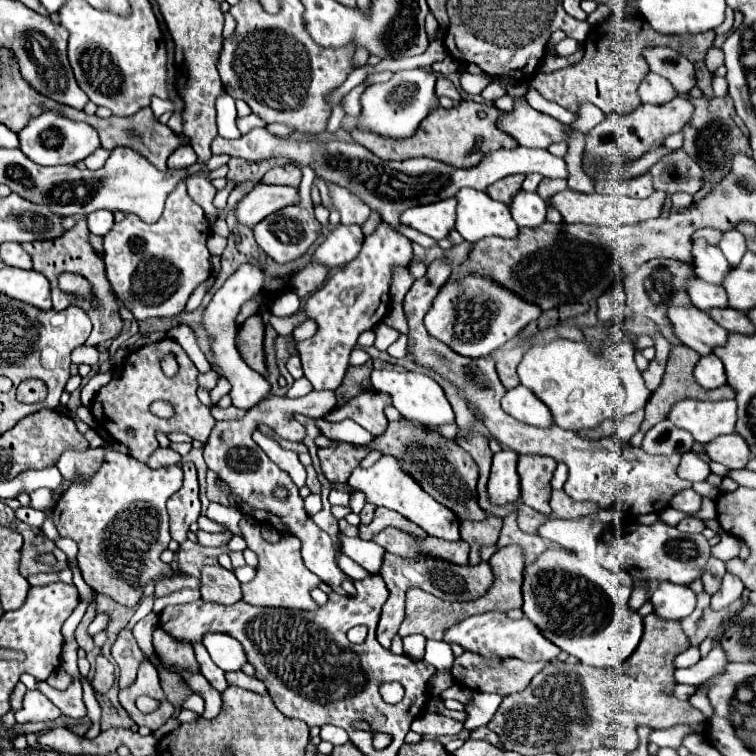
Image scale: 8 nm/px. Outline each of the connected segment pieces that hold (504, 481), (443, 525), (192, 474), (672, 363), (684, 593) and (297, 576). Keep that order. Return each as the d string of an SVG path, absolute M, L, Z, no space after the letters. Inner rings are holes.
M500 450L492 458L492 472L488 478L488 496L496 506L514 504L520 498L520 480L516 474L518 454L512 450Z
M382 456L374 466L370 468L362 468L358 466L352 476L348 478L348 486L352 486L354 490L362 490L366 494L366 500L376 504L376 506L384 506L384 508L390 508L398 514L402 514L404 518L416 522L426 534L430 536L436 536L436 538L442 538L442 540L460 540L460 534L458 534L458 528L460 528L460 522L456 518L456 514L452 510L448 510L446 506L438 504L430 494L426 494L410 474L402 472L400 468L400 462L396 462L396 458L390 458L390 456Z
M192 462L182 464L184 468L184 486L168 500L170 514L170 536L178 544L186 540L190 524L200 516L200 498L198 498L198 476Z
M674 346L674 348L672 348L670 358L668 358L668 364L666 364L664 380L662 380L660 388L650 396L650 400L648 400L648 404L646 404L646 418L644 418L642 428L640 428L642 432L648 432L656 422L664 420L664 418L668 416L670 408L672 408L676 402L684 400L684 398L696 398L696 400L726 400L726 398L734 398L734 396L736 396L736 392L734 392L732 386L728 386L728 384L726 384L726 386L720 386L720 388L714 388L714 390L702 388L702 386L694 380L694 376L692 376L696 362L698 362L698 354L696 354L694 350L690 350L688 346Z
M660 582L652 592L650 602L654 604L654 612L666 620L680 620L692 614L696 606L696 594L688 586Z
M246 514L242 515L239 527L247 543L247 548L256 552L258 562L260 562L258 568L256 568L254 580L248 582L248 584L242 584L244 602L248 602L252 606L316 610L318 604L312 600L310 590L320 584L320 578L304 566L302 556L300 556L300 540L296 540L294 536L288 536L288 538L282 538L280 542L276 542L276 544L270 544L266 540L262 540L261 524Z

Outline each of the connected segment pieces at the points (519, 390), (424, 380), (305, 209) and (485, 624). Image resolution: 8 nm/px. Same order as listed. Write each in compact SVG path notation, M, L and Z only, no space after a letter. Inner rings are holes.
M522 384L504 394L502 410L532 426L552 426L550 410Z
M374 370L372 372L372 386L388 394L392 398L392 406L408 420L422 422L426 426L440 426L440 424L452 424L454 412L450 402L444 396L444 390L426 374L418 372L398 372L398 370Z
M304 166L302 168L302 180L299 185L299 203L296 206L286 206L274 214L270 214L268 218L264 218L262 222L258 222L254 226L254 238L256 244L278 264L288 264L292 260L298 260L300 256L304 256L304 252L312 246L312 242L320 236L320 222L314 216L314 206L310 200L311 188L314 182L314 170Z
M484 612L478 616L470 616L458 622L456 626L448 628L442 640L448 644L460 644L466 652L476 652L484 658L494 658L494 660L518 658L524 662L548 662L548 660L556 660L556 656L560 654L560 648L550 640L546 640L528 618L512 620L502 612Z

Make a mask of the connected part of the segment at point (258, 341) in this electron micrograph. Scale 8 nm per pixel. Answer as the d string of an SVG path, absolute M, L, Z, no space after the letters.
M258 314L250 316L238 330L236 346L238 346L240 354L242 354L242 358L248 362L248 366L252 370L256 370L258 374L266 372L262 340L264 340L264 324L262 324Z

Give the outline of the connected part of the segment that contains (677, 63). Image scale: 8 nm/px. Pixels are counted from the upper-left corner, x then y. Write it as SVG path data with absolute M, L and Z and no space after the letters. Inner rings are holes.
M644 48L644 58L650 66L650 72L664 76L678 94L688 94L696 86L694 66L688 58L684 58L680 52L672 48Z

